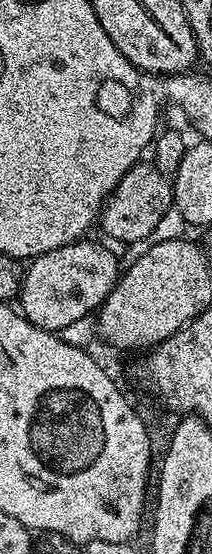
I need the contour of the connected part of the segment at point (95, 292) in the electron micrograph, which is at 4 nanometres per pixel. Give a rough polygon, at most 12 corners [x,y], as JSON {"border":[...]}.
{"border":[[99,242],[26,263],[17,306],[57,332],[94,315],[121,265]]}

